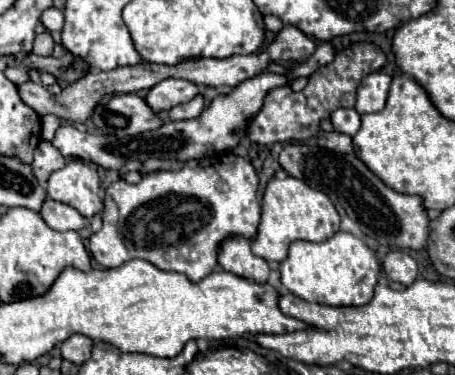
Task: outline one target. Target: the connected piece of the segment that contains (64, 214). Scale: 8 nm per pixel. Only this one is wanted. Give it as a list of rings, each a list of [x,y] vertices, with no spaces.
[[[47,198],[43,202],[43,208],[39,214],[49,228],[59,230],[59,232],[81,230],[85,226],[85,218],[75,208],[71,208],[69,204],[63,204],[63,202],[55,202],[51,198]]]

